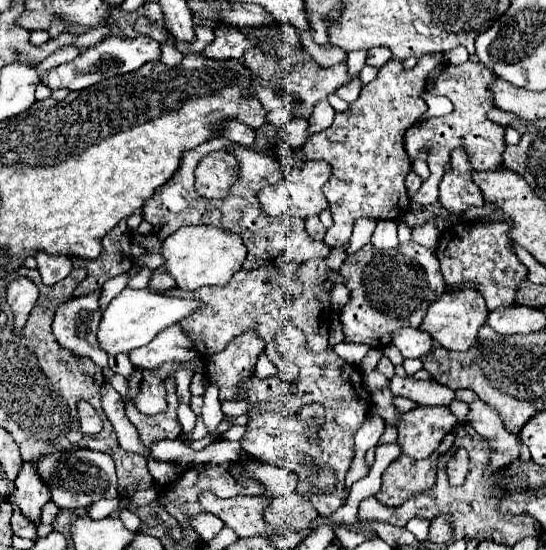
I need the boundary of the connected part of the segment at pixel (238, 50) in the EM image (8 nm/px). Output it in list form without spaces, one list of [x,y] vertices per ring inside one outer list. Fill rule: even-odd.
[[[218,25],[214,27],[214,41],[202,51],[208,59],[242,59],[242,55],[252,49],[250,39],[244,39],[244,35],[230,25]]]

